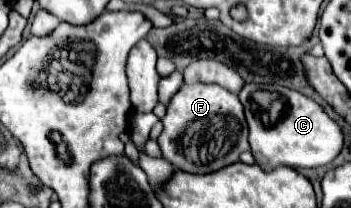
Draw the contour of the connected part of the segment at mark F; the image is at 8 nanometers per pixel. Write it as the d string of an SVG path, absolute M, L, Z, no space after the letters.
M184 84L170 100L164 116L164 130L158 138L164 158L180 170L206 174L238 162L238 156L250 150L244 110L236 94L218 84Z

